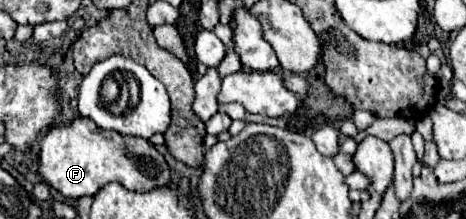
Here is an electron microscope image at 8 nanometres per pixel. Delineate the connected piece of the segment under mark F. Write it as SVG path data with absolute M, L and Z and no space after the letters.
M76 118L70 126L56 126L46 132L40 146L40 174L62 196L74 200L94 196L110 182L118 182L134 192L170 186L170 166L148 140L102 130L92 120L84 118Z

